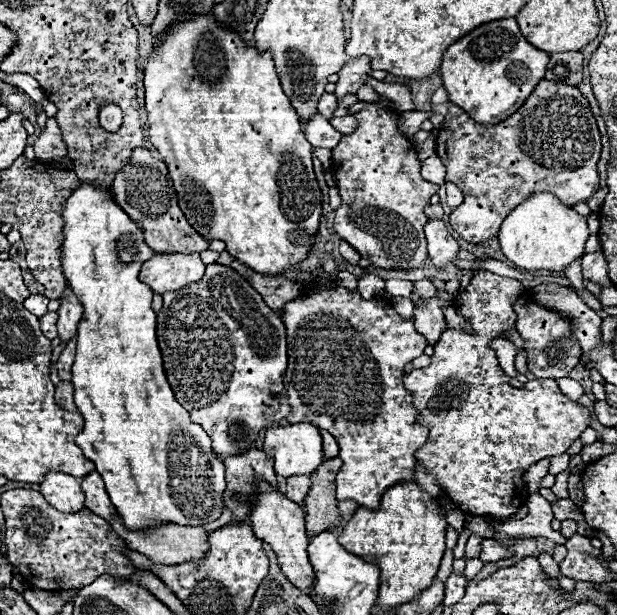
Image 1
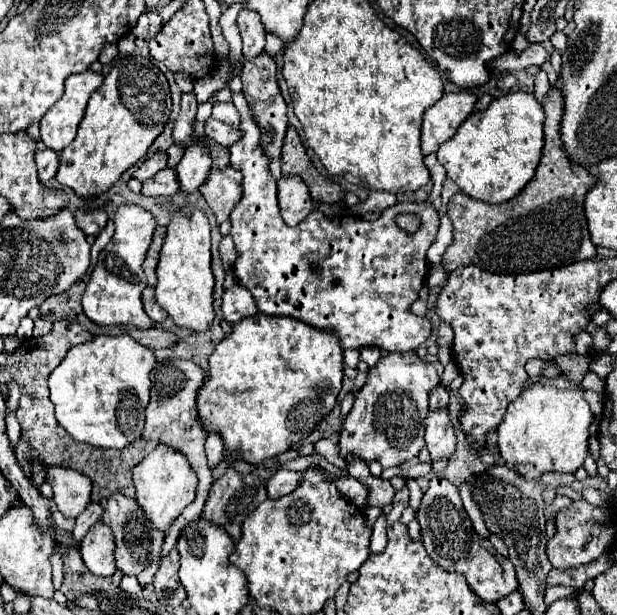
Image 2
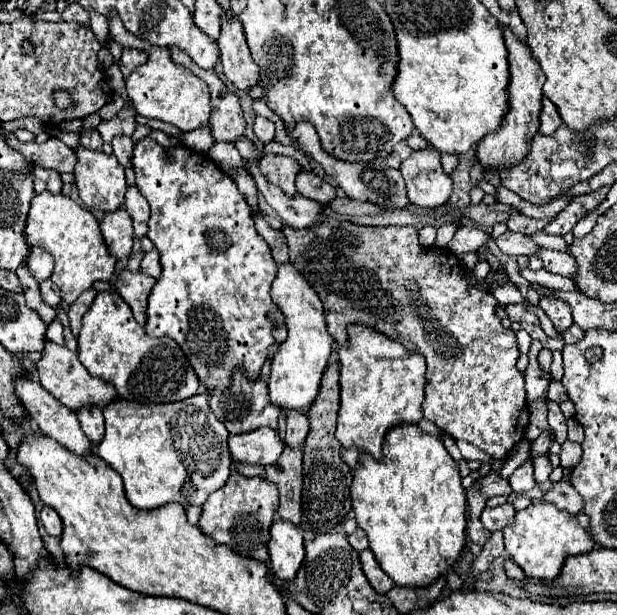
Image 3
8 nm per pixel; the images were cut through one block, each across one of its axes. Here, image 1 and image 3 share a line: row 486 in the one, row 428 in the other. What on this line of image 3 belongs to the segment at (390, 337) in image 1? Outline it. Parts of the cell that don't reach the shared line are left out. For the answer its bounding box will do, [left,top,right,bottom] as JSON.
[336,326,426,458]

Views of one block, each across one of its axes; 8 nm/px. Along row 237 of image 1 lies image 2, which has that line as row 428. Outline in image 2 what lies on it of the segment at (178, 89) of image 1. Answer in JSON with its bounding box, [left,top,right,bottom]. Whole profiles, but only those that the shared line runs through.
[196,314,342,466]

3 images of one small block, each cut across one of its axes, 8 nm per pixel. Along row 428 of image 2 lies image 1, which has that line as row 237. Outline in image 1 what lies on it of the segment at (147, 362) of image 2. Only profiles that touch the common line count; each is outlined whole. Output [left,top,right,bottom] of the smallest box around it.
[62,184,226,530]

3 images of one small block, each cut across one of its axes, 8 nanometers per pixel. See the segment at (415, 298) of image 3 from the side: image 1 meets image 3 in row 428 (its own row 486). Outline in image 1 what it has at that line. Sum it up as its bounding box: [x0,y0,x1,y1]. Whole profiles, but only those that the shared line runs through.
[404,270,590,520]

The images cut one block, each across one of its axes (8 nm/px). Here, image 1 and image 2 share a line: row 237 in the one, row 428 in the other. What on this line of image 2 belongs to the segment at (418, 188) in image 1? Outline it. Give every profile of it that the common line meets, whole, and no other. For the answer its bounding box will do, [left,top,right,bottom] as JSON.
[338,352,440,468]

